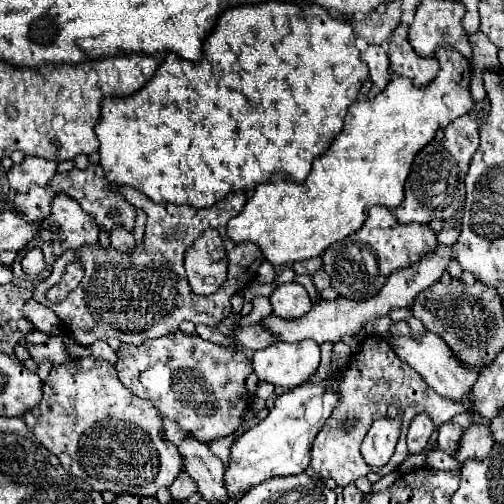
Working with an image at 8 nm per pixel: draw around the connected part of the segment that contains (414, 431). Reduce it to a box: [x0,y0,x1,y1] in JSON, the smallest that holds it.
[408,415,436,453]

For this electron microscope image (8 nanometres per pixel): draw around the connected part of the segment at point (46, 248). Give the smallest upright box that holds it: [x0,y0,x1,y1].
[12,193,98,281]

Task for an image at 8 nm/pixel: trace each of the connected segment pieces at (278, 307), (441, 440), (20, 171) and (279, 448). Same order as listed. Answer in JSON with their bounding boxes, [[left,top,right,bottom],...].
[[270,283,312,319],[436,421,464,455],[8,157,56,193],[224,379,336,501]]

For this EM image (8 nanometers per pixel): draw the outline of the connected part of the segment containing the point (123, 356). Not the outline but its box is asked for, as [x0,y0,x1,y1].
[116,333,252,443]

